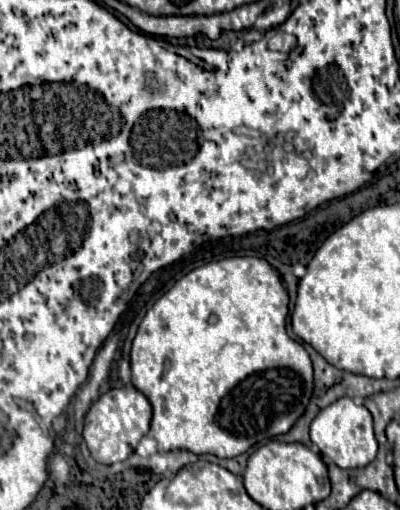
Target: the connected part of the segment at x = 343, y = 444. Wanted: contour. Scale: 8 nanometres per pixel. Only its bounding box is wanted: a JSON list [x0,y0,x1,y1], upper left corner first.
[310,396,378,468]

